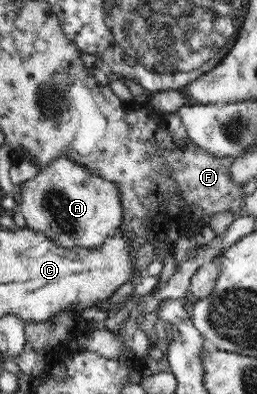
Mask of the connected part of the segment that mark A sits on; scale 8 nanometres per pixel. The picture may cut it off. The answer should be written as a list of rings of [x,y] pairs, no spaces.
[[[61,154],[45,170],[39,171],[35,178],[30,178],[17,188],[21,193],[21,203],[17,209],[26,220],[25,228],[45,232],[47,236],[63,248],[99,248],[109,236],[120,228],[124,212],[120,203],[120,190],[108,180],[91,172],[82,164],[75,164],[70,158]]]

